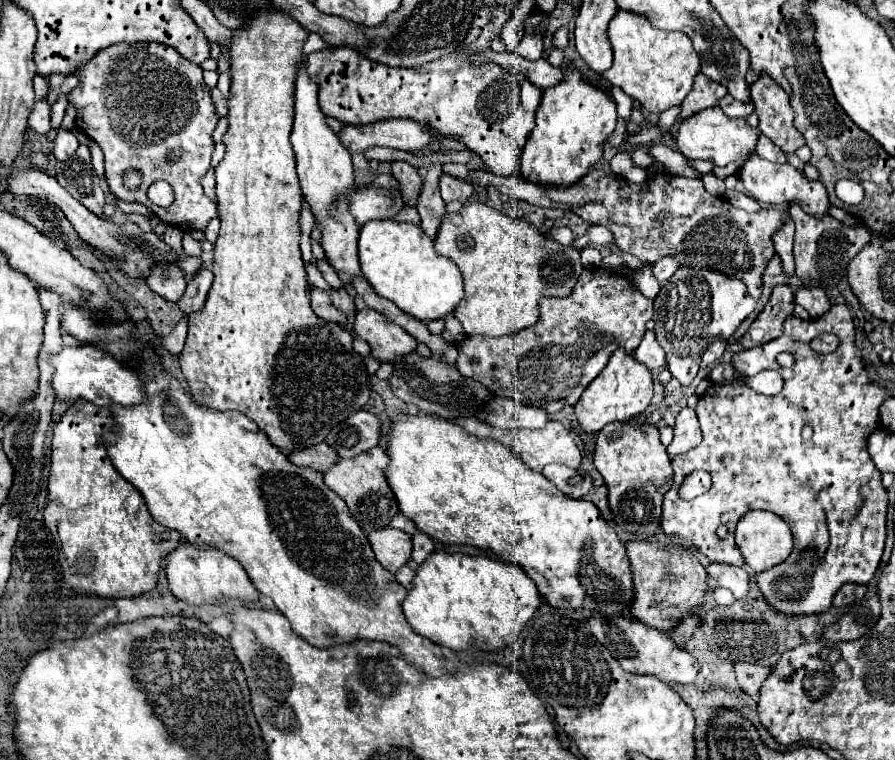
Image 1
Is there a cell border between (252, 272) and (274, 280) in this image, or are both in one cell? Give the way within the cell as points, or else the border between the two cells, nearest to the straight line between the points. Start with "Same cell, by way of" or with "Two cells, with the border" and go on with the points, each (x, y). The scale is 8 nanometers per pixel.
Same cell, by way of (263, 280)

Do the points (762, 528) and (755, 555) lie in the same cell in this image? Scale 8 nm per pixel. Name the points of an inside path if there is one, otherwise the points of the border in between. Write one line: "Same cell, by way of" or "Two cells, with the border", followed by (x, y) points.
Same cell, by way of (771, 535)

